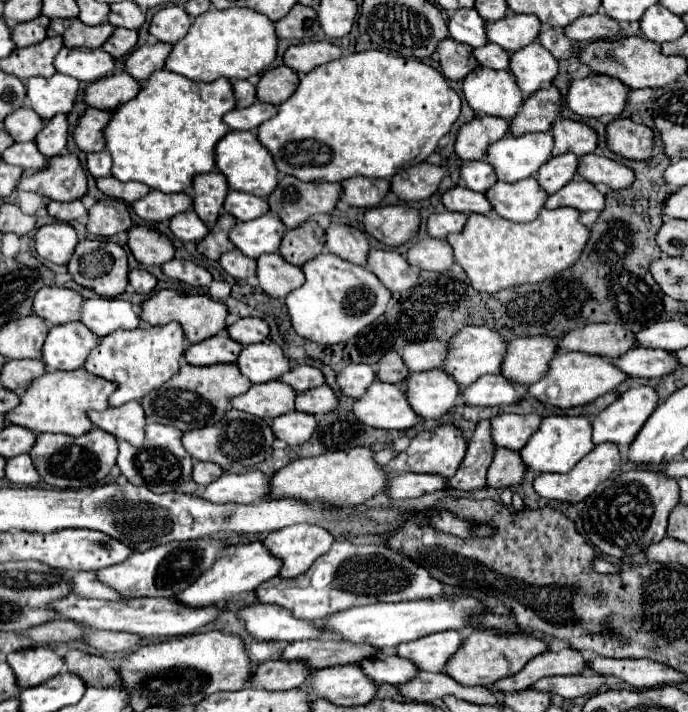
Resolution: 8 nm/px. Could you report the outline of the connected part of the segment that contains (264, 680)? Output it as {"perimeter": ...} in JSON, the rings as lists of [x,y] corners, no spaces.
{"perimeter":[[[271,660],[251,670],[247,686],[263,688],[269,692],[293,690],[301,688],[303,680],[307,678],[307,672],[311,672],[311,668],[303,668],[303,664],[287,664],[285,660]]]}

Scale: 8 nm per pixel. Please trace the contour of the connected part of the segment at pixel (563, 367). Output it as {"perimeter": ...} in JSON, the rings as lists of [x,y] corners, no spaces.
{"perimeter":[[[559,352],[555,360],[551,360],[549,374],[545,380],[539,380],[531,384],[531,396],[541,400],[543,404],[559,406],[559,408],[573,408],[573,406],[583,406],[593,402],[595,398],[615,390],[621,382],[625,382],[629,374],[619,368],[603,356],[591,356],[585,352]]]}

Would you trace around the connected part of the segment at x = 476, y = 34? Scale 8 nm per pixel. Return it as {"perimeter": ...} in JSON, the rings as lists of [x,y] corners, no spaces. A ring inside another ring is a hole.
{"perimeter":[[[475,8],[467,10],[455,10],[451,20],[449,20],[449,34],[453,40],[459,40],[463,44],[469,44],[473,48],[487,44],[487,34],[485,34],[487,22],[479,16]]]}

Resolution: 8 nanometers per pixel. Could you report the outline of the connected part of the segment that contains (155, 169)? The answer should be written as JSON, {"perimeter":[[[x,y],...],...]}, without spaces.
{"perimeter":[[[159,70],[151,74],[143,90],[133,100],[115,110],[111,124],[105,128],[107,150],[113,156],[113,176],[121,182],[137,180],[161,192],[191,190],[193,176],[211,172],[215,168],[215,146],[229,132],[223,116],[233,108],[235,94],[229,78],[217,78],[215,82],[197,82],[169,70]]]}

